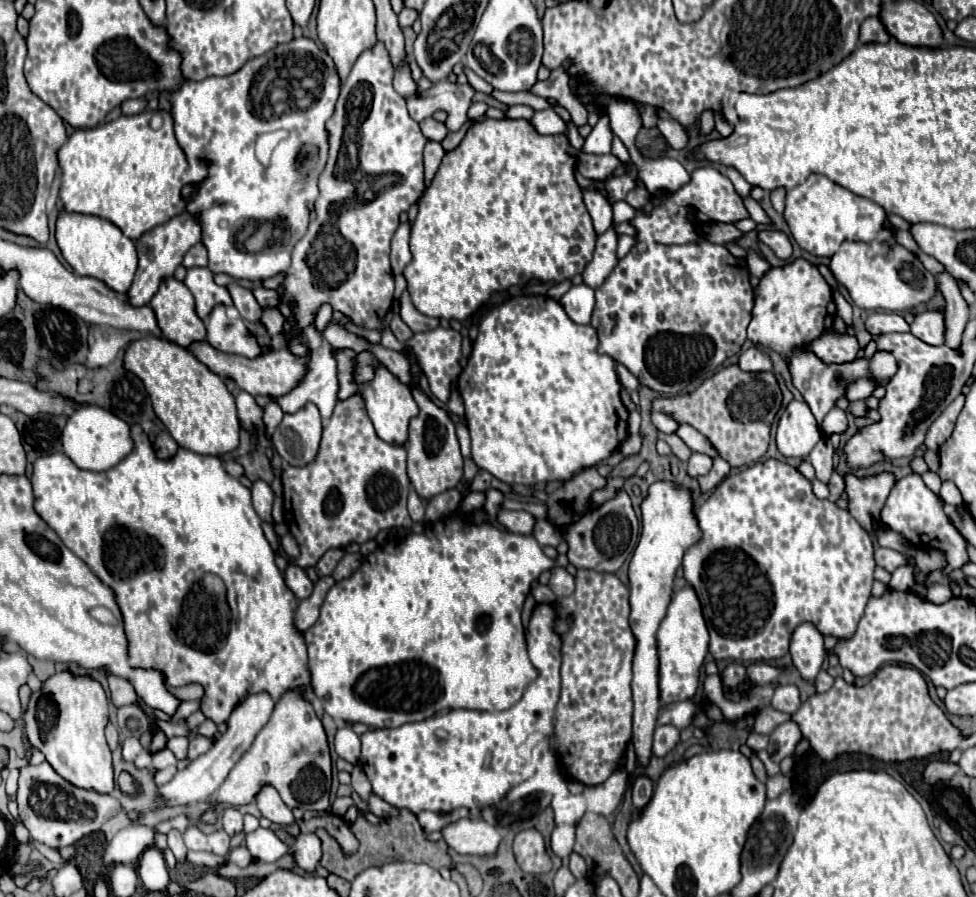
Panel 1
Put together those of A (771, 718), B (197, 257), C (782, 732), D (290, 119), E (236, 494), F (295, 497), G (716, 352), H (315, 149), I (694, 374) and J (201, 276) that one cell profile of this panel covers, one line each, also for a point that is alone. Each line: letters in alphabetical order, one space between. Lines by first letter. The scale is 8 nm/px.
A
B
C
D H
E
F
G I
J

